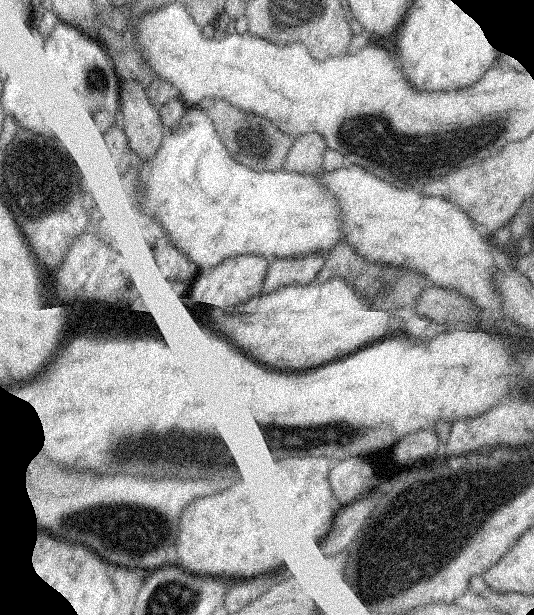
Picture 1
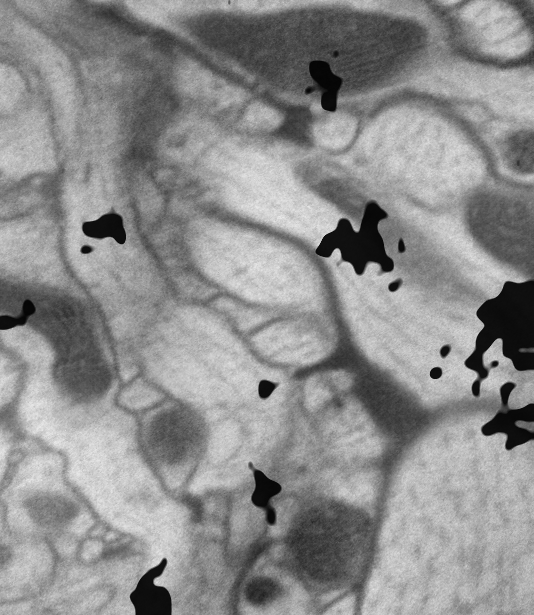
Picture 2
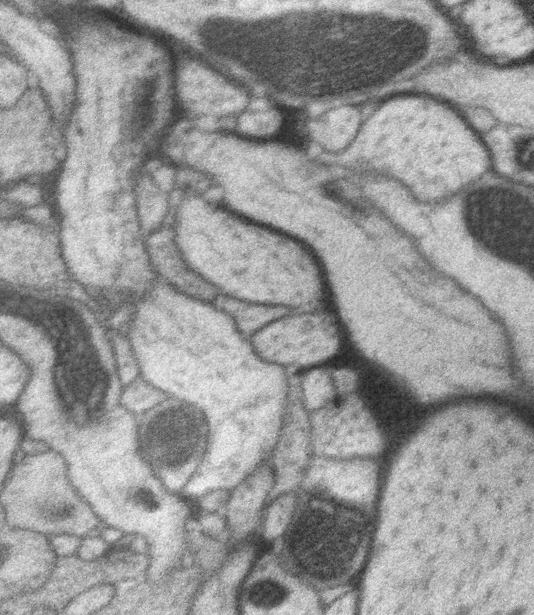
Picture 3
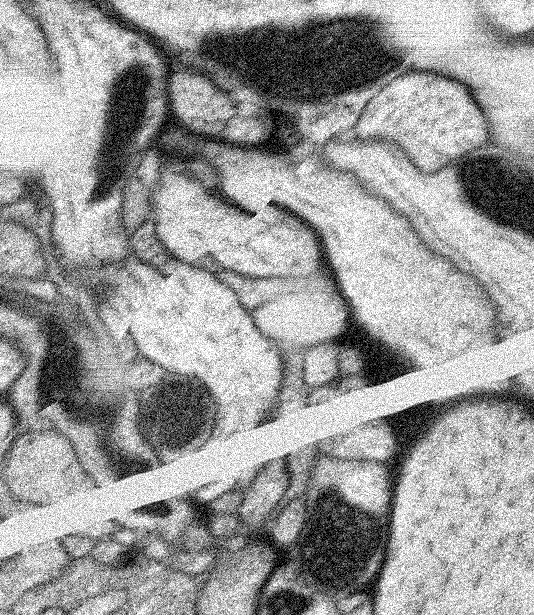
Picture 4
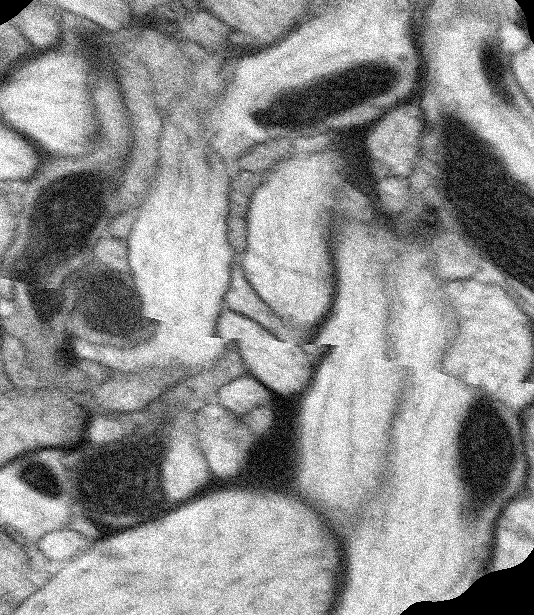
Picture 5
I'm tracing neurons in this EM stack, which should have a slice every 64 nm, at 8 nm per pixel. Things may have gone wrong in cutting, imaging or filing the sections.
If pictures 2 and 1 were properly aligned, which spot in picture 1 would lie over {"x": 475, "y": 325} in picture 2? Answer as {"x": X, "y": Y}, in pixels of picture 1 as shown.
{"x": 97, "y": 437}

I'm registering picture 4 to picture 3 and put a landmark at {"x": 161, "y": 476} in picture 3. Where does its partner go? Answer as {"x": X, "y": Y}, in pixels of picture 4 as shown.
{"x": 163, "y": 454}

